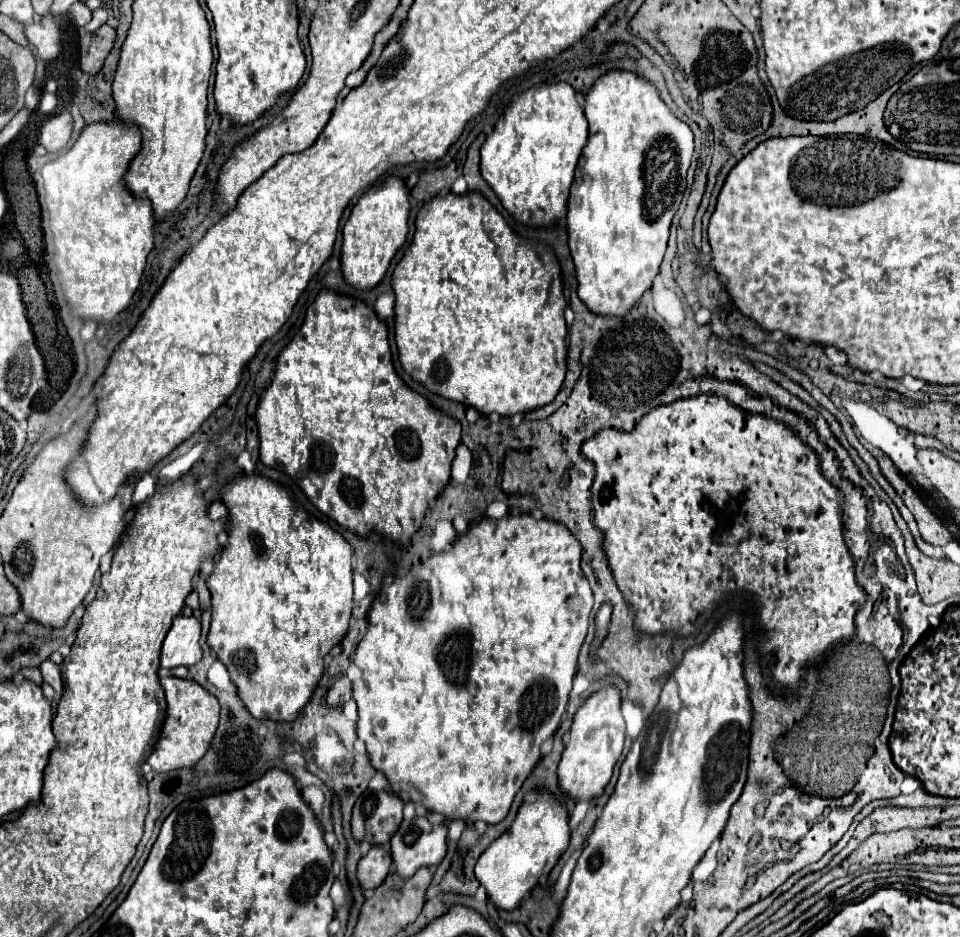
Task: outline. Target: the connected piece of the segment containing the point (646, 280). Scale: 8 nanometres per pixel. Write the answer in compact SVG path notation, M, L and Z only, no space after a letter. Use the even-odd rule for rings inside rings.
M611 70L593 82L593 88L585 94L585 116L589 120L589 140L577 162L567 200L567 230L579 282L577 292L595 314L623 316L651 288L659 272L671 220L687 188L685 176L695 150L693 130L671 112L651 80L627 70Z

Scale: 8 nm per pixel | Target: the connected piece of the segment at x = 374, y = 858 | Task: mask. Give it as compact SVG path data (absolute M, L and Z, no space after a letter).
M383 844L371 846L371 850L361 858L359 868L357 868L357 876L359 876L363 890L377 888L389 874L391 864L393 864L393 858L387 846Z

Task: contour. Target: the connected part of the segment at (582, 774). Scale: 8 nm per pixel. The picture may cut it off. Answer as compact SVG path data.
M609 684L591 694L581 704L581 708L573 718L569 742L563 750L563 758L557 770L561 790L575 800L591 800L595 796L601 796L603 788L611 780L613 766L617 764L623 752L623 740L625 740L625 722L621 716L621 692L617 686Z

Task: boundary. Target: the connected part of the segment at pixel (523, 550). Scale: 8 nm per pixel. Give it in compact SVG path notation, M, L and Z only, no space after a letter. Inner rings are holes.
M507 514L501 520L485 518L471 524L467 532L457 534L449 550L431 554L405 576L395 576L393 582L381 586L367 616L367 632L355 650L353 664L361 670L361 678L353 682L353 698L359 708L357 736L365 742L371 764L387 776L391 786L399 786L391 788L393 792L411 802L421 802L429 812L439 812L445 818L463 818L469 824L479 820L497 824L507 816L517 790L541 758L541 744L559 728L571 682L577 672L577 656L587 636L589 614L593 608L593 592L579 566L581 552L579 540L561 522L547 518L535 520L531 514Z

